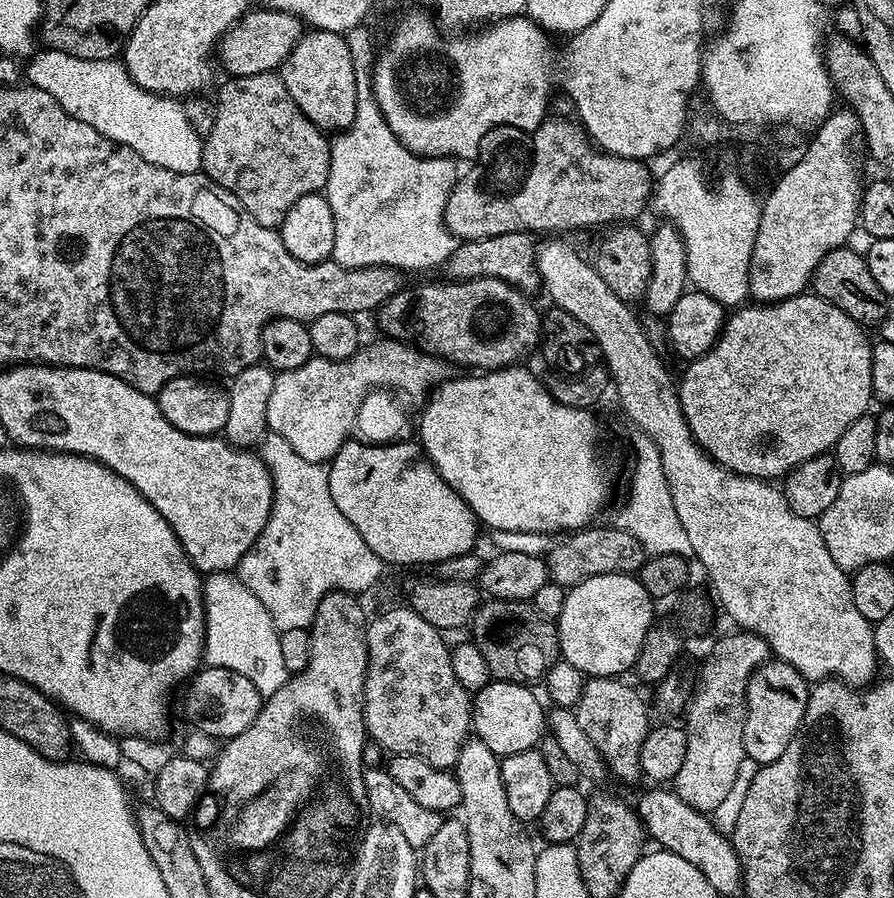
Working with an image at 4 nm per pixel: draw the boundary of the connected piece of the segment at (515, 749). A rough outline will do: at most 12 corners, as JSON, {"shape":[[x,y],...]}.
{"shape":[[493,680],[472,696],[475,739],[498,757],[546,732],[526,684]]}

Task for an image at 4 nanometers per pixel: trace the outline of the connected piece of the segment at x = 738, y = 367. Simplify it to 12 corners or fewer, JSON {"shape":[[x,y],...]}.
{"shape":[[752,302],[678,380],[715,464],[779,481],[873,403],[865,329]]}

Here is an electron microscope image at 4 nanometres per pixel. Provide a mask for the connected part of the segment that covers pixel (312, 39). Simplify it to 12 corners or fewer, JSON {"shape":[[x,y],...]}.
{"shape":[[305,31],[278,69],[325,134],[356,117],[356,64],[338,32]]}

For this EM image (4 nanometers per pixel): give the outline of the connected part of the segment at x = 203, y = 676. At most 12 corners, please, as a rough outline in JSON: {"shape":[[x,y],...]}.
{"shape":[[204,666],[183,685],[191,727],[232,740],[265,697],[238,670]]}

